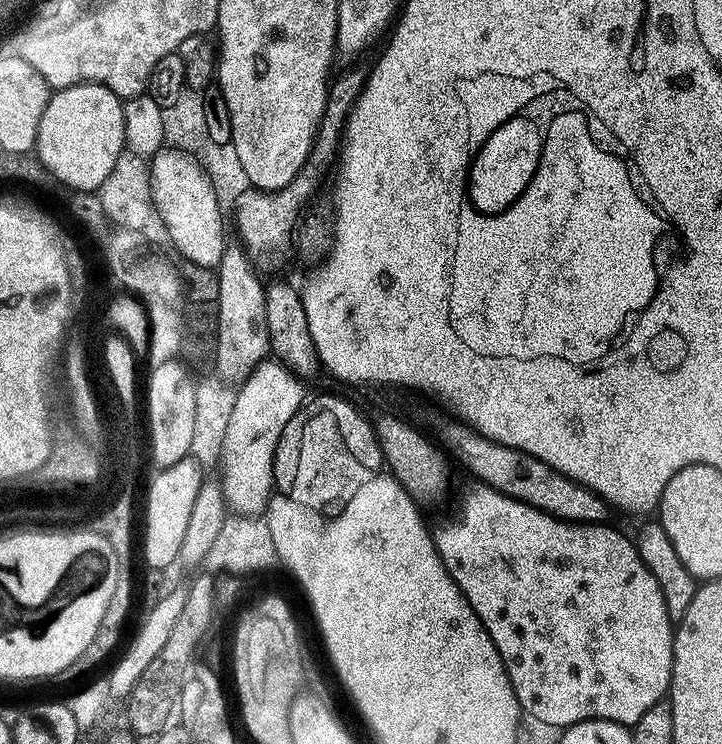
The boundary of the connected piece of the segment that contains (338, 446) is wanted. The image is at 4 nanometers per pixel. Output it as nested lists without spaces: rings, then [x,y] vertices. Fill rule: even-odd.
[[[317,408],[314,412],[306,412],[306,410],[296,412],[289,422],[300,424],[302,439],[297,475],[288,493],[289,499],[298,502],[306,510],[347,502],[370,479],[369,475],[364,473],[361,465],[346,451],[337,432],[334,418],[322,408]]]

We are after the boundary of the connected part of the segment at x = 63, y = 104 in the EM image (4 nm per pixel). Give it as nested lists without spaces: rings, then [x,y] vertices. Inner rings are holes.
[[[81,82],[53,91],[38,128],[35,155],[39,163],[57,176],[61,185],[91,192],[99,190],[118,160],[125,155],[123,110],[125,101],[99,82]]]

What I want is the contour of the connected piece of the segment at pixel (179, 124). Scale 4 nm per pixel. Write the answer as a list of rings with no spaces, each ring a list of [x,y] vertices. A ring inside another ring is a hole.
[[[192,86],[185,87],[182,97],[168,108],[163,109],[164,143],[167,147],[190,153],[206,170],[211,184],[214,186],[215,197],[218,198],[220,212],[231,213],[238,198],[251,189],[246,169],[238,157],[238,152],[232,144],[215,142],[210,137],[206,125],[204,95],[201,89],[194,90]]]

